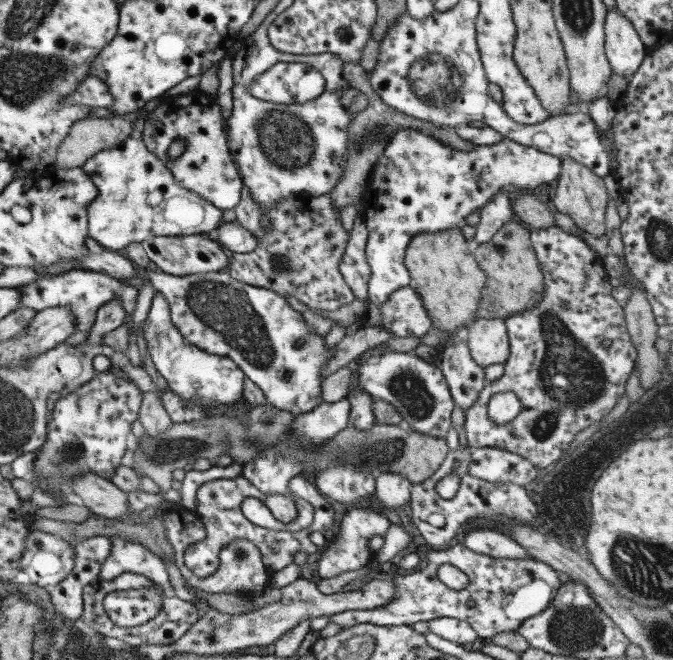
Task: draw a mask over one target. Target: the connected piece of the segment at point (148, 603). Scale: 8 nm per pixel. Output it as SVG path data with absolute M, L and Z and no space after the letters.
M119 590L103 598L103 608L117 626L137 628L157 616L161 608L159 592L163 590Z

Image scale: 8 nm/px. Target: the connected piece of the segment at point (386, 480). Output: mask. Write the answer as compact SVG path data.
M379 474L375 478L375 498L383 510L397 510L401 514L401 508L411 500L411 482L401 474Z

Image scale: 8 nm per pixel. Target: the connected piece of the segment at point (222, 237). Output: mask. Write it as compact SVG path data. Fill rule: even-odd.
M223 222L219 228L211 230L211 234L205 236L209 236L211 240L219 242L221 248L227 248L235 254L247 254L259 246L259 238L247 232L239 222L231 222L231 224Z

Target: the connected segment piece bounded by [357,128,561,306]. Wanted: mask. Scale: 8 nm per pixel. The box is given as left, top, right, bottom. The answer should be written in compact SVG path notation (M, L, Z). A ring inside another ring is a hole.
M415 128L397 130L369 172L357 212L367 228L365 262L371 270L367 282L369 302L375 306L383 304L395 290L409 284L409 272L403 260L415 236L461 228L469 214L481 212L497 194L513 200L513 196L529 194L557 180L559 172L561 160L557 156L509 138L491 146L477 144L471 150L453 150Z

